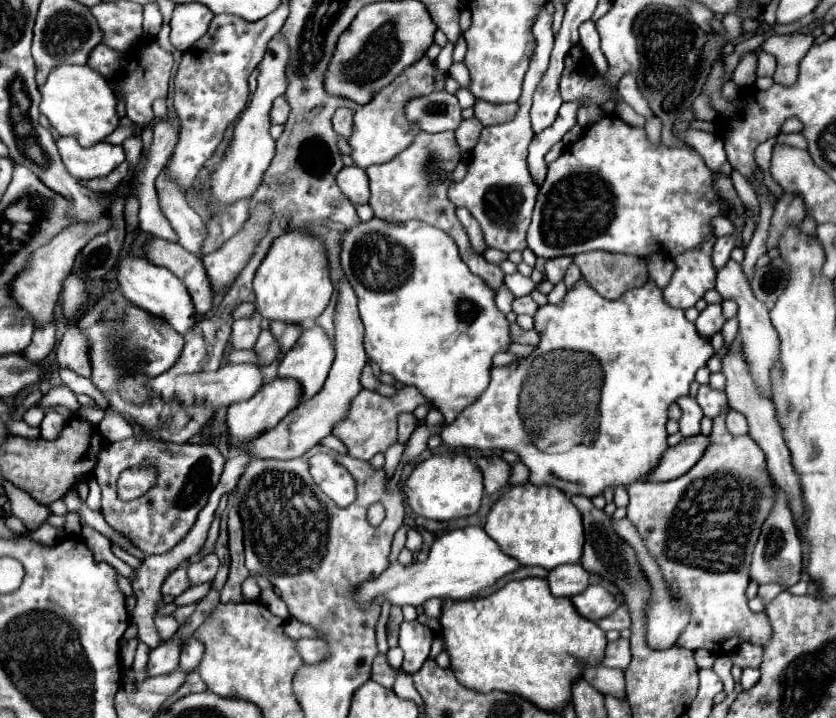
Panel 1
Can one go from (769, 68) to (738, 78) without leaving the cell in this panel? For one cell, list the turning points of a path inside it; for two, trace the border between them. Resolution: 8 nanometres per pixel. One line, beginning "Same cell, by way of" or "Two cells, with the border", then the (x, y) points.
Two cells, with the border (756, 52), (758, 56), (758, 66), (756, 69), (758, 77)

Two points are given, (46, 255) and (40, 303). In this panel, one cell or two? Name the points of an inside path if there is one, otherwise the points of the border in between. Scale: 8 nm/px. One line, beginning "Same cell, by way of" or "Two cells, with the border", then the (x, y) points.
Same cell, by way of (42, 284)

